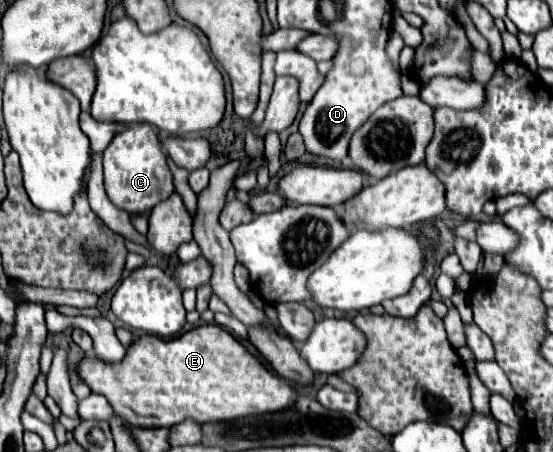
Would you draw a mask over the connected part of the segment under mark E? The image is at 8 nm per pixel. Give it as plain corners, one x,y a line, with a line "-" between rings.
201,325
175,339
141,335
127,347
127,353
121,361
105,363
97,357
83,357
77,365
77,373
93,393
101,393
109,399
111,407
121,419
131,425
141,425
143,429
171,427
187,417
205,423
247,417
251,413
269,413
273,409
289,407
295,397
295,391
283,377
267,371
229,331
219,325

